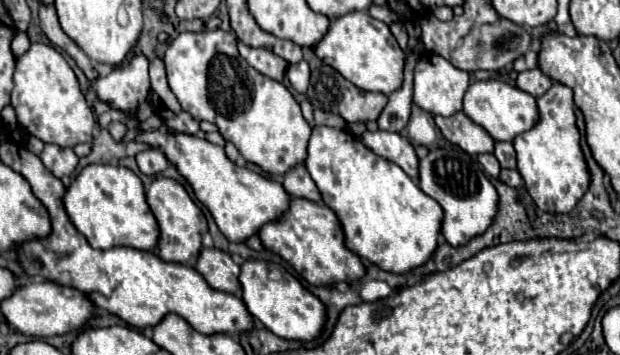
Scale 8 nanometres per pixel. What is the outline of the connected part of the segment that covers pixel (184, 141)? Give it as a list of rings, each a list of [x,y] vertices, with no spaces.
[[[166,126],[156,132],[140,134],[136,140],[158,146],[166,158],[176,164],[180,174],[190,182],[196,198],[210,210],[220,232],[230,242],[246,242],[250,236],[258,234],[260,228],[268,222],[276,222],[290,208],[292,196],[276,180],[264,178],[248,168],[238,168],[228,160],[222,146],[210,144],[204,138],[176,132],[172,134]]]

